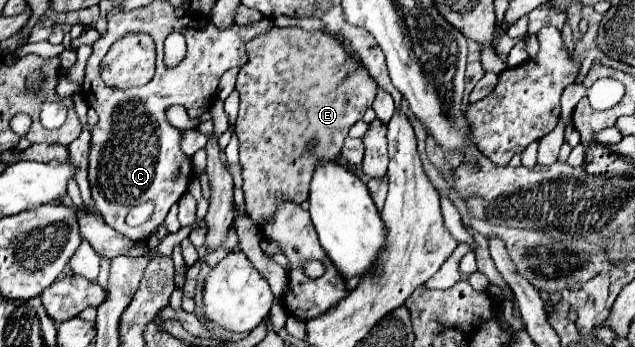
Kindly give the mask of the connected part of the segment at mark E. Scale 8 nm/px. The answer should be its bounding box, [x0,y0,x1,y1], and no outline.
[236,28,376,224]

